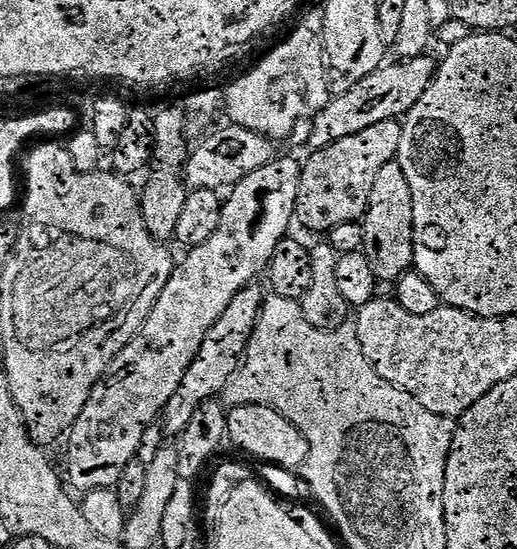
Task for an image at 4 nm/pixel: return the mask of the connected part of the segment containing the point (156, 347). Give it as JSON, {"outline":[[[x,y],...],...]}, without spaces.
{"outline":[[[286,156],[283,158],[275,158],[268,166],[260,166],[260,170],[252,170],[252,174],[248,174],[248,178],[244,178],[239,184],[234,185],[232,191],[229,193],[229,198],[222,205],[222,221],[220,222],[219,229],[206,242],[198,247],[191,247],[186,252],[186,261],[179,263],[175,267],[173,274],[170,276],[168,286],[164,286],[164,290],[160,294],[160,298],[156,302],[156,306],[148,314],[148,318],[144,322],[144,326],[140,331],[133,336],[130,340],[129,346],[110,364],[110,370],[106,373],[100,383],[92,390],[92,394],[88,398],[88,402],[84,406],[84,410],[80,414],[80,418],[76,418],[74,427],[68,433],[68,441],[70,440],[70,453],[66,456],[66,472],[70,475],[70,482],[68,484],[71,489],[79,488],[82,494],[87,494],[94,491],[99,491],[101,488],[115,487],[118,479],[126,472],[126,467],[130,463],[135,463],[138,448],[141,446],[141,439],[144,438],[144,432],[148,430],[150,425],[159,419],[165,413],[168,402],[172,398],[172,394],[176,394],[176,390],[180,386],[180,382],[184,378],[184,374],[188,374],[188,366],[192,366],[192,362],[196,358],[196,354],[200,350],[200,346],[204,342],[204,338],[208,334],[208,330],[212,330],[212,326],[216,326],[216,322],[224,314],[224,310],[228,310],[228,306],[238,294],[251,287],[250,284],[258,275],[265,273],[270,267],[270,259],[276,250],[276,246],[280,246],[282,240],[287,239],[290,228],[290,223],[293,225],[296,220],[296,213],[294,207],[298,201],[298,180],[302,176],[303,161],[293,160],[292,157]]]}

